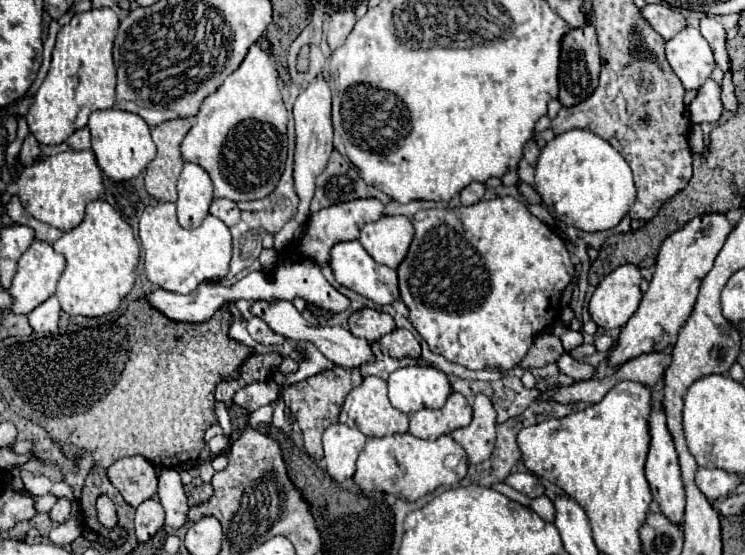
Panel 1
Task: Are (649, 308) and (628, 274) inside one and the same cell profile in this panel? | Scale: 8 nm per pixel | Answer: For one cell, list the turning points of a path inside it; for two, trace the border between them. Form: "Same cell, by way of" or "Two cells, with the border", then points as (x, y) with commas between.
Two cells, with the border (617, 331), (622, 329), (622, 326), (626, 324), (630, 316), (636, 312), (643, 294)

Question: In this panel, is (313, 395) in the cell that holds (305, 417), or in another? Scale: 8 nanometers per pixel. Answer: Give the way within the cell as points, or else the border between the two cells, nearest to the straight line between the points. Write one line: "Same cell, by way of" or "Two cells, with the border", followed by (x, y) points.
Same cell, by way of (308, 416)

